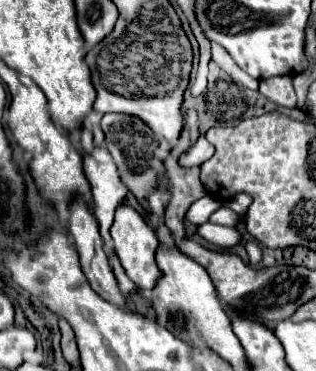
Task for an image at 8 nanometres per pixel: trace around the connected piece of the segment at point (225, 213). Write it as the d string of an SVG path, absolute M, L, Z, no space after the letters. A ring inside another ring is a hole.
M222 205L220 209L216 209L216 211L210 215L210 221L212 221L212 223L218 223L218 225L236 225L236 223L232 223L232 221L238 221L238 215L236 215L230 207Z

